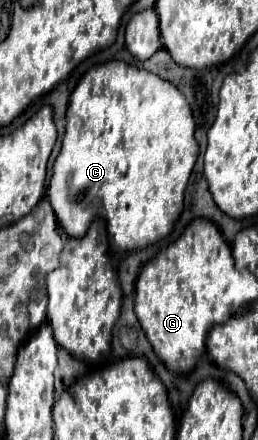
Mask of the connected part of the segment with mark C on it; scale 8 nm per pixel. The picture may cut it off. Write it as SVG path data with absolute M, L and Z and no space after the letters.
M110 60L92 67L70 94L66 136L56 158L48 200L68 236L82 236L94 216L102 216L110 230L110 246L118 252L144 248L166 238L182 212L184 188L198 156L190 106L178 88L146 70Z

